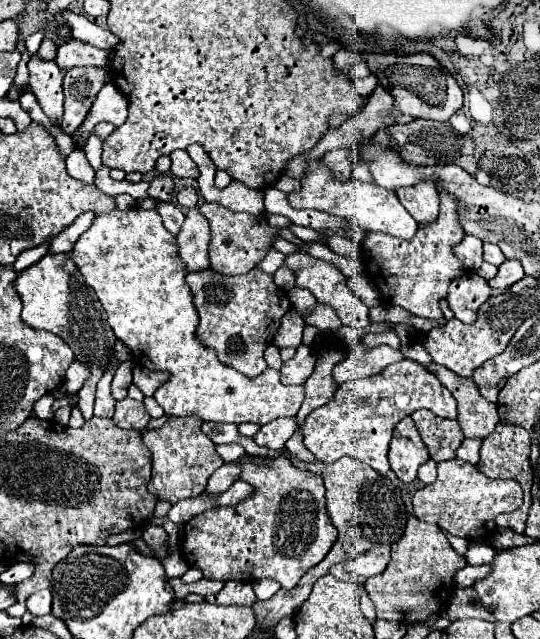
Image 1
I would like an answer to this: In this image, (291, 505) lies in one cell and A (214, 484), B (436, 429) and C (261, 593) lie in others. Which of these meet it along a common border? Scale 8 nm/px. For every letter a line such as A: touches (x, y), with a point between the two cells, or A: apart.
A: touches (237, 469)
B: apart
C: touches (269, 580)

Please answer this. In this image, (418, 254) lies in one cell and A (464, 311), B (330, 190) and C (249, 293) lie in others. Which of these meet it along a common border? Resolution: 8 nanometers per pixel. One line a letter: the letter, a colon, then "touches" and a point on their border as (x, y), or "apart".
A: touches (451, 280)
B: touches (395, 236)
C: apart

